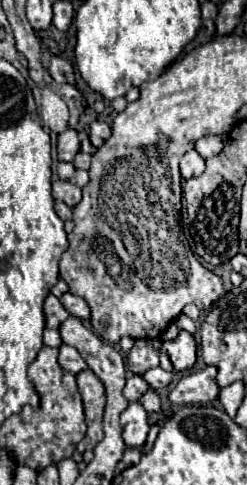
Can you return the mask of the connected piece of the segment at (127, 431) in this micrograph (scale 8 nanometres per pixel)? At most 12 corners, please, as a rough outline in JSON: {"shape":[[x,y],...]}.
{"shape":[[140,403],[128,405],[120,415],[126,447],[146,443],[146,411]]}

